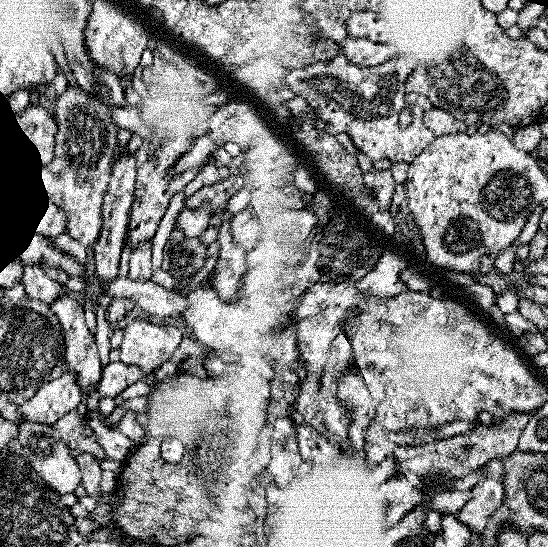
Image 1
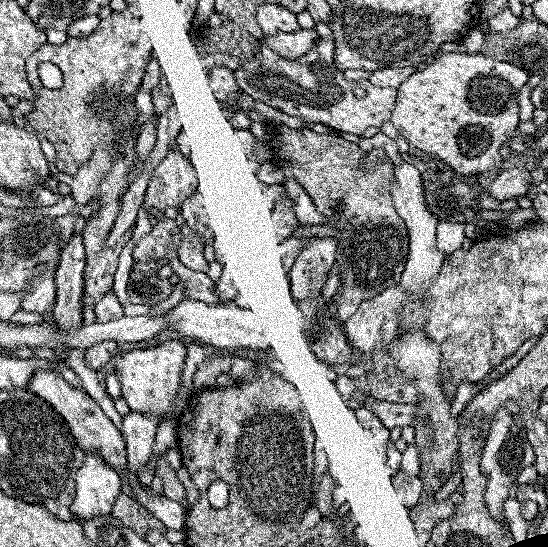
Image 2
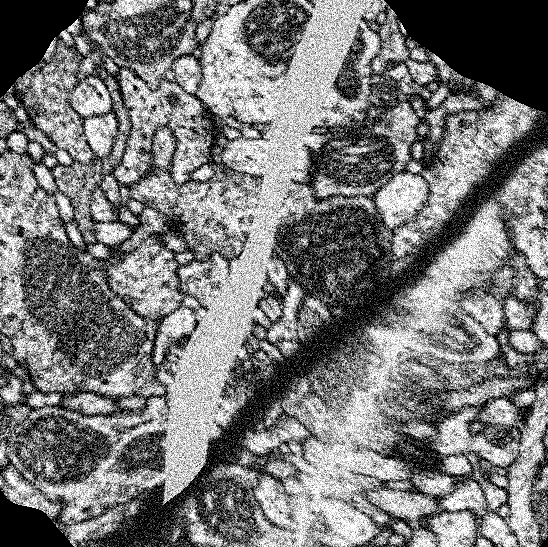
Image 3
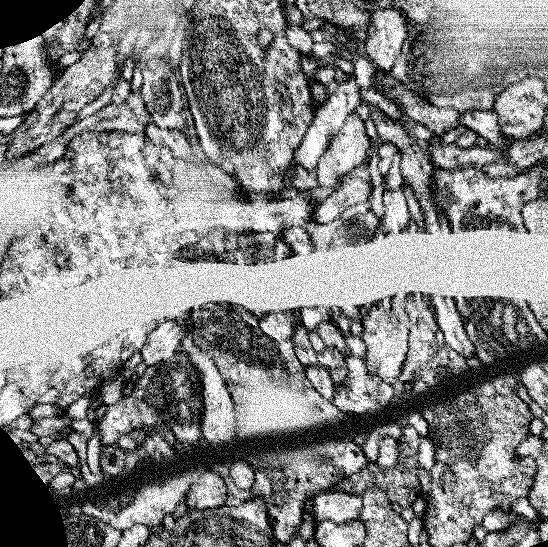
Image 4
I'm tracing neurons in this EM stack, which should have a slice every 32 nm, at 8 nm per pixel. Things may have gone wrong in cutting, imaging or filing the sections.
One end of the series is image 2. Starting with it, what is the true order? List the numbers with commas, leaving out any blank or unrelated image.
2, 1, 4, 3

